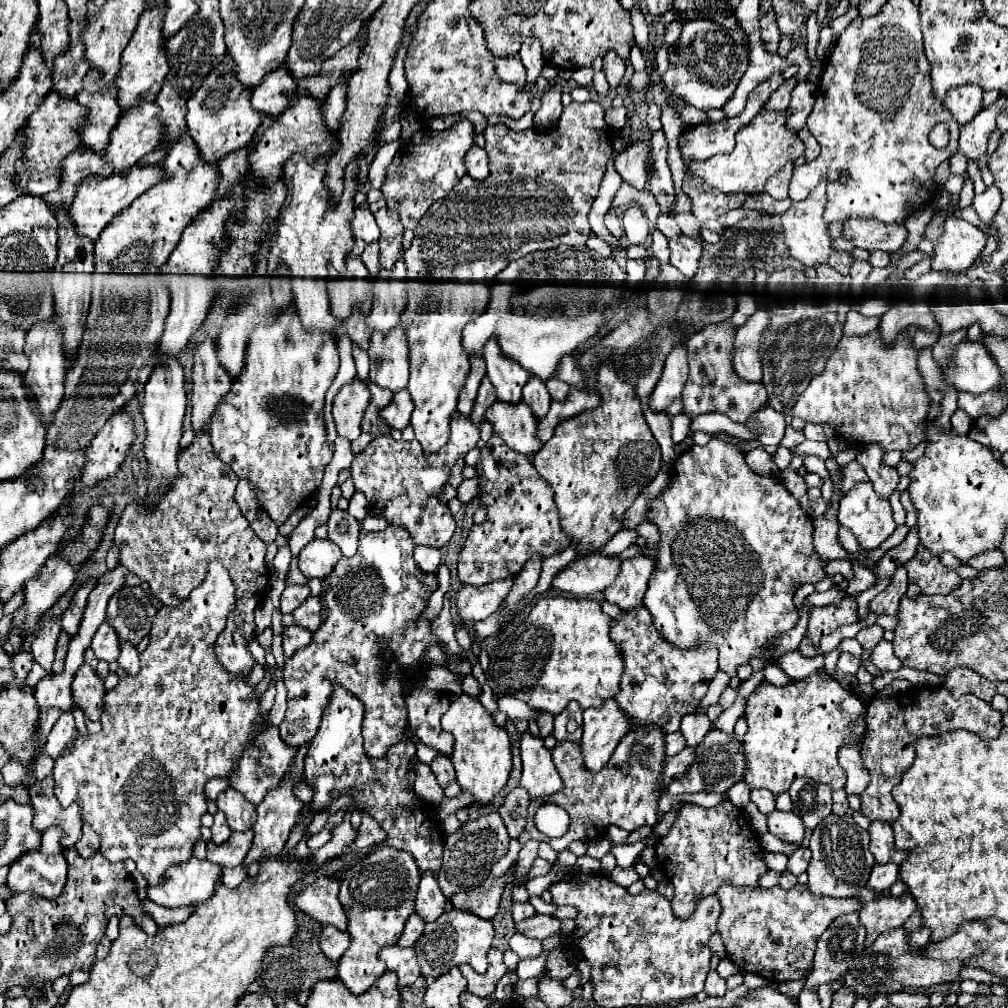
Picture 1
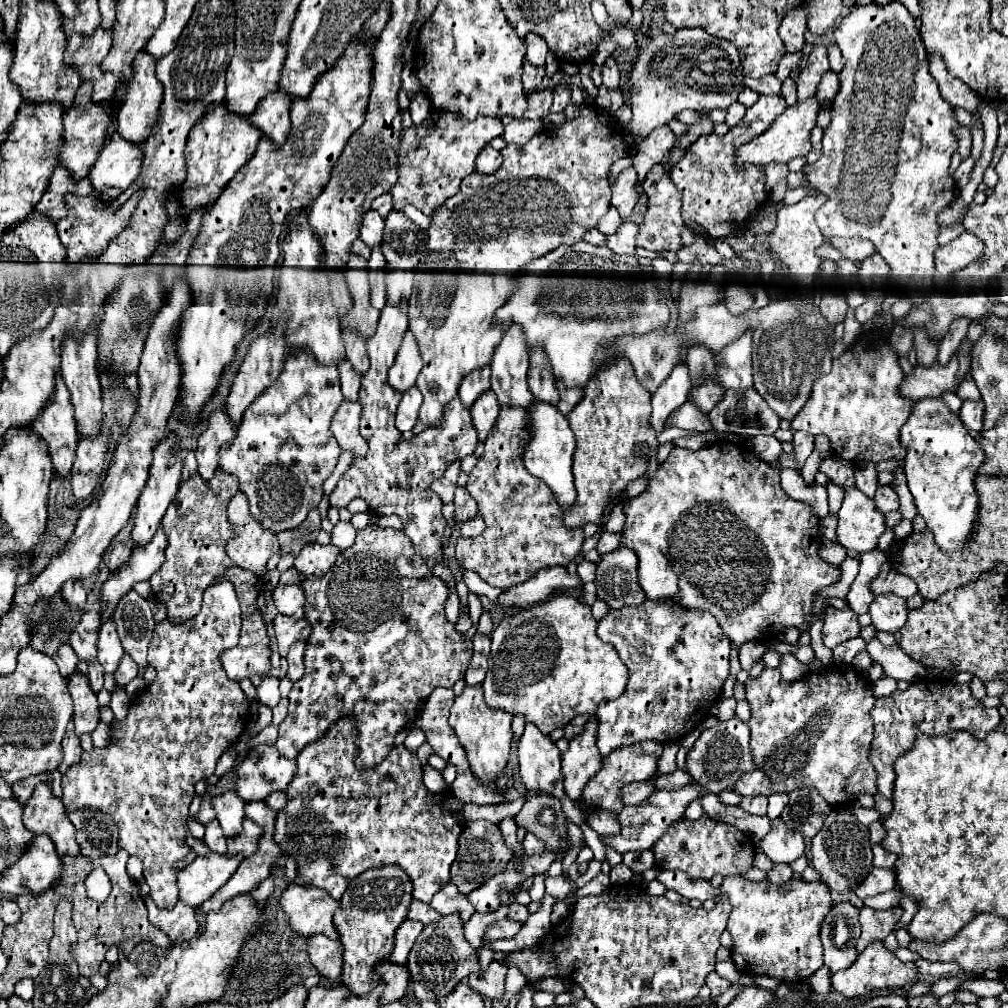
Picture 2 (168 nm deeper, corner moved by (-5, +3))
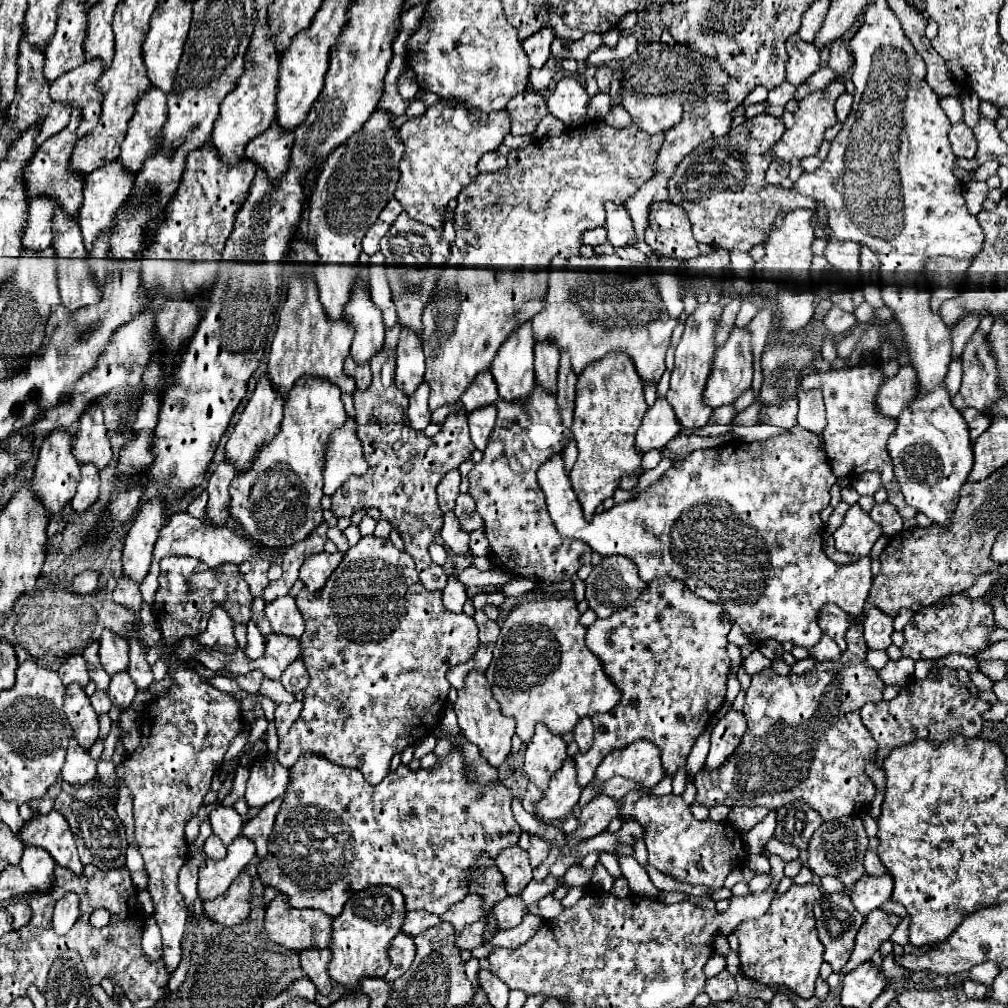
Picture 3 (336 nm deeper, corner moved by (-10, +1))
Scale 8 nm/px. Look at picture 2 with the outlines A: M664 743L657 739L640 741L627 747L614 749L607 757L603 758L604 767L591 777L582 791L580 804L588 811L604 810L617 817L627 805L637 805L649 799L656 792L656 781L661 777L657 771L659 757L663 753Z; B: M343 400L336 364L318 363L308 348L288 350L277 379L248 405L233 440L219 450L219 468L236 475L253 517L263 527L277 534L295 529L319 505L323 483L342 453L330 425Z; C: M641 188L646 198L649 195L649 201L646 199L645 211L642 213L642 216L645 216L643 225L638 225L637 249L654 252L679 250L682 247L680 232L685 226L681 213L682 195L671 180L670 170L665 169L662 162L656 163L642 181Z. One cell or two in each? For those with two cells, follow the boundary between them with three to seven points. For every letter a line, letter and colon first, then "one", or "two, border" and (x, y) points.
A: two, border (656, 771), (644, 780), (629, 782), (623, 788), (621, 798), (624, 805)
B: one
C: one

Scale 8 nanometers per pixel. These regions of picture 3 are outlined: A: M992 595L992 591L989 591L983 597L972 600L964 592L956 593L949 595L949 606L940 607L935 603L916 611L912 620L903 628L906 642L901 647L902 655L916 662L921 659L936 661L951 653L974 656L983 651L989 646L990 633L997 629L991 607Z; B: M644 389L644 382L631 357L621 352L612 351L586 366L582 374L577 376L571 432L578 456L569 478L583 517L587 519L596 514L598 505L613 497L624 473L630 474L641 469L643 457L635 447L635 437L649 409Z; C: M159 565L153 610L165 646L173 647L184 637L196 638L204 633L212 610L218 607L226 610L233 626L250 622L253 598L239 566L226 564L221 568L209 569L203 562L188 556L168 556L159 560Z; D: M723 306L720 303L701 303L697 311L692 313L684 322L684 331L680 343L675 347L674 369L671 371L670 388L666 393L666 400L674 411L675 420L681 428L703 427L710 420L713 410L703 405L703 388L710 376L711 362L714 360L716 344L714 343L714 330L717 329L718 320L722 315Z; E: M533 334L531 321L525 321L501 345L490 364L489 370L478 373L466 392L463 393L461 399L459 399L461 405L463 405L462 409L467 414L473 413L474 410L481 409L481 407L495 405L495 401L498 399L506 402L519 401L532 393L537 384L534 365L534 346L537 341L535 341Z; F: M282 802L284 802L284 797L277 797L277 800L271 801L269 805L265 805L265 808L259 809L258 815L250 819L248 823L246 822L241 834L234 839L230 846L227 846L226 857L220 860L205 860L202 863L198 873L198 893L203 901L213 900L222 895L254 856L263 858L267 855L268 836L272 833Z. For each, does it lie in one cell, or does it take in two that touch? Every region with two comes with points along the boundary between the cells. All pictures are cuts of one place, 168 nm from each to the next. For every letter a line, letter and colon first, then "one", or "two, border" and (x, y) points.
A: one
B: one
C: one
D: one
E: two, border (489, 370), (495, 384), (499, 398)
F: two, border (241, 834), (243, 833), (247, 836), (255, 845), (255, 852), (257, 854)

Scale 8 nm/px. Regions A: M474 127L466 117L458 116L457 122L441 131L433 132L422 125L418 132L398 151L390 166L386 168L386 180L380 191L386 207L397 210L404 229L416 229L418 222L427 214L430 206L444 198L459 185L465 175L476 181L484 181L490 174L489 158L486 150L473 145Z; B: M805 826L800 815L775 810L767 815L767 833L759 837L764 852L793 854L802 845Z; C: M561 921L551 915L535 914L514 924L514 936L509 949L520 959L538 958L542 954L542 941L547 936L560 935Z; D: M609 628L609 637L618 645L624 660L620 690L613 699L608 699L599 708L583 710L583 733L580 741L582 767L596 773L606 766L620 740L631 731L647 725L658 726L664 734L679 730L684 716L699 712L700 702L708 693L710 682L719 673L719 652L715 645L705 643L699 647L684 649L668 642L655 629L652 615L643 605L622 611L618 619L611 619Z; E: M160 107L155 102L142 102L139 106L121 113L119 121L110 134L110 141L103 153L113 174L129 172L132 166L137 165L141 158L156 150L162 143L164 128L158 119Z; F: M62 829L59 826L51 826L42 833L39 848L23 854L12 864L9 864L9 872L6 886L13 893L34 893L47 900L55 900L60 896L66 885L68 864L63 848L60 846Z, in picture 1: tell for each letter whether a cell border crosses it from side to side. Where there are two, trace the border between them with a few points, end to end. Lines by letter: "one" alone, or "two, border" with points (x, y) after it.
A: two, border (472, 144), (464, 156), (467, 174)
B: two, border (767, 832), (788, 843), (794, 843), (798, 847)
C: two, border (516, 933), (536, 937), (540, 941)
D: two, border (613, 698), (630, 720), (628, 727), (630, 731)
E: one
F: one

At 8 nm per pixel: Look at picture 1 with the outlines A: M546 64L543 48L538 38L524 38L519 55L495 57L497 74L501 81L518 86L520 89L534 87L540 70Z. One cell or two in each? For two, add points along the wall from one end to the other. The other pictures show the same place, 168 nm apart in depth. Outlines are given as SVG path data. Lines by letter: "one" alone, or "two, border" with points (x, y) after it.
A: two, border (519, 55), (526, 73), (527, 85)

